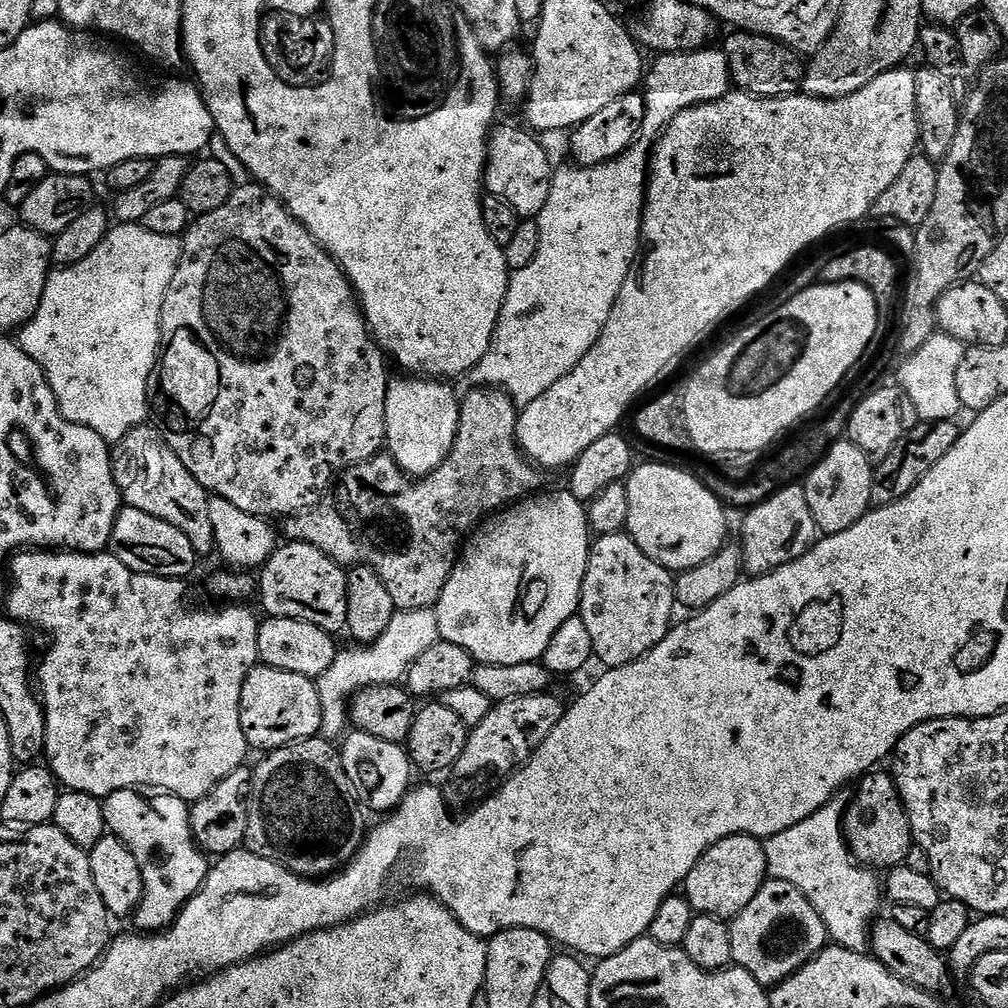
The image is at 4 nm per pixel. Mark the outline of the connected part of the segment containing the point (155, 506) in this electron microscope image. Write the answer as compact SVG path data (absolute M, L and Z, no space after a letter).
M148 427L130 430L130 434L112 448L112 469L123 503L142 510L142 514L154 514L154 518L162 518L162 522L170 522L170 526L178 526L178 530L190 538L197 557L213 555L216 539L210 522L210 493L182 466L182 458L165 442L164 432L159 427Z

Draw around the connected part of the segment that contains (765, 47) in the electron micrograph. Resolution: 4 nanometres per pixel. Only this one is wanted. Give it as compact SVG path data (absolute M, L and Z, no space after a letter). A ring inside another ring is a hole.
M732 30L729 33L722 50L730 66L733 85L739 91L753 92L756 96L790 96L803 85L806 64L801 53L756 32Z

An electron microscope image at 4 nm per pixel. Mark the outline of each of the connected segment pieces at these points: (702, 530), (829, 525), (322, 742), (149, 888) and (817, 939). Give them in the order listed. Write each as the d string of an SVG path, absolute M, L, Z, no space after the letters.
M644 464L641 468L640 465L633 467L628 473L626 487L627 535L648 557L669 572L679 574L694 566L702 566L702 562L714 558L729 539L729 513L703 479L668 464Z
M847 438L837 440L835 446L815 464L802 487L806 494L806 506L810 506L810 514L814 514L817 533L824 536L842 534L842 530L850 530L850 526L857 524L868 513L873 507L873 471L870 457Z
M317 734L305 740L299 740L293 744L276 748L273 752L267 753L267 755L263 757L264 761L262 761L260 765L255 765L252 774L252 797L248 799L248 829L244 835L247 851L258 854L267 860L278 862L283 868L289 868L291 872L304 877L305 880L327 878L333 875L337 870L345 868L360 852L360 848L364 845L366 835L366 827L364 828L365 809L362 807L362 801L355 786L350 782L350 778L346 774L346 766L340 757L340 748L332 744L335 743L333 743L331 739Z
M135 788L118 790L114 794L103 797L104 817L111 835L117 836L123 844L138 858L138 870L142 870L144 897L138 902L136 911L130 917L135 931L140 934L163 932L176 921L176 916L186 906L186 902L204 885L208 877L210 860L206 853L196 845L196 839L190 826L190 808L182 798L167 794L152 794L147 800L143 791Z
M771 878L764 881L746 910L731 917L730 927L732 964L754 974L756 981L765 986L783 982L819 954L830 940L818 910L810 906L810 898L798 886Z

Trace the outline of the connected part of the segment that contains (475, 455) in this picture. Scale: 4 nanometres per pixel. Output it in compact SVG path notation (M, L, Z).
M487 386L472 388L469 393L468 397L463 397L460 406L460 425L454 446L438 470L429 476L412 479L407 472L400 471L396 459L387 454L353 464L344 469L327 499L315 508L297 512L283 521L284 532L288 535L285 537L297 544L313 544L345 569L364 564L374 570L374 574L382 578L382 586L390 590L390 598L394 598L394 606L401 612L437 604L454 570L466 534L505 506L539 493L545 487L545 473L524 455L516 441L518 406L511 396L503 388Z

